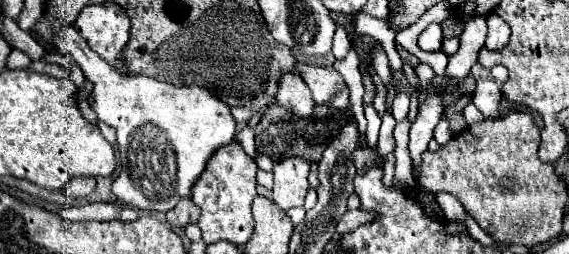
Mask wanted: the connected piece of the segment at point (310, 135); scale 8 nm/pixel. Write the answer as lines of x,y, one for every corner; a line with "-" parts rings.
271,104
267,106
267,110
263,112
261,122
255,128
255,142
257,142
257,152
269,156
273,162
281,162
289,156
301,156
305,160
315,160
319,162
323,150
333,142
333,138
337,136
337,132
351,124
355,118
345,114
343,110
335,110
331,106
315,106
315,112
307,118
301,118
297,114
287,112
283,106
279,104

